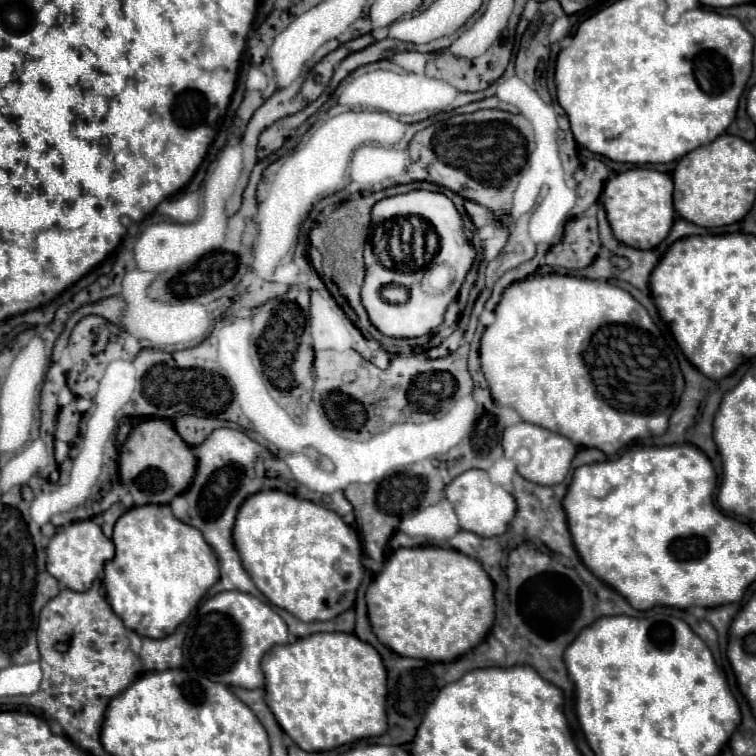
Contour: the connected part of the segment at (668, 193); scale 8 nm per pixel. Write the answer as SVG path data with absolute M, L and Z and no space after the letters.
M636 167L608 179L602 193L602 205L608 213L616 239L634 249L654 249L658 243L662 243L674 223L672 189L674 185L670 175L654 169Z

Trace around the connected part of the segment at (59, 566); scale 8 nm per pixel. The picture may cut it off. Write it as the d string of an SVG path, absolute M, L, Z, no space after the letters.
M92 519L88 521L74 521L66 527L60 527L56 535L48 543L48 573L52 573L58 581L62 581L72 591L88 591L104 571L104 563L108 563L114 557L114 543L108 539L100 525L96 525Z

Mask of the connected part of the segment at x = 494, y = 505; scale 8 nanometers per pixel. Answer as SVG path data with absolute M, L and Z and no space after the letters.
M468 469L462 475L458 475L452 483L448 483L446 499L454 505L460 527L480 537L504 535L518 511L514 495L506 491L502 485L494 485L484 469Z

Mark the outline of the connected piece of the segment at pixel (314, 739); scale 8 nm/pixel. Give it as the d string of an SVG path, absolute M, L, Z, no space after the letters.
M314 633L288 645L276 645L264 655L262 671L266 675L266 703L270 711L304 751L332 751L386 731L386 667L380 653L354 633Z

